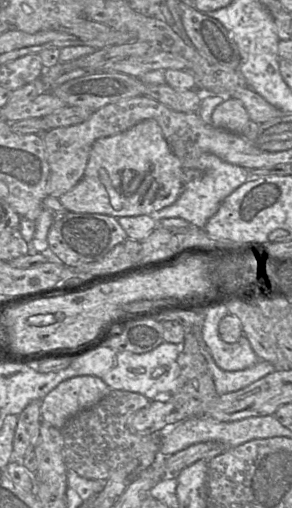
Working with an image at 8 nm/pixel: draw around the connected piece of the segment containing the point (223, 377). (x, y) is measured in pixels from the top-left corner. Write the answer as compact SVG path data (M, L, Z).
M203 341L202 353L207 361L218 395L236 392L276 371L276 368L271 363L263 360L258 360L254 366L244 370L224 371L215 364Z

